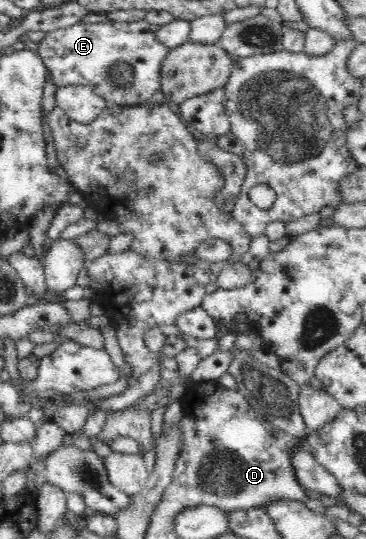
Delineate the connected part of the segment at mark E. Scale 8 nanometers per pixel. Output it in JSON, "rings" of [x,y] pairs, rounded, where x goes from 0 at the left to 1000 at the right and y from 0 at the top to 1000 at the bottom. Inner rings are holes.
{"rings":[[[301,35],[281,43],[213,43],[126,61],[104,80],[101,95],[120,111],[153,161],[175,156],[224,156],[246,160],[257,173],[284,180],[295,195],[366,197],[413,187],[418,174],[432,169],[437,121],[462,93],[426,72],[407,50],[393,35],[355,43]]]}

